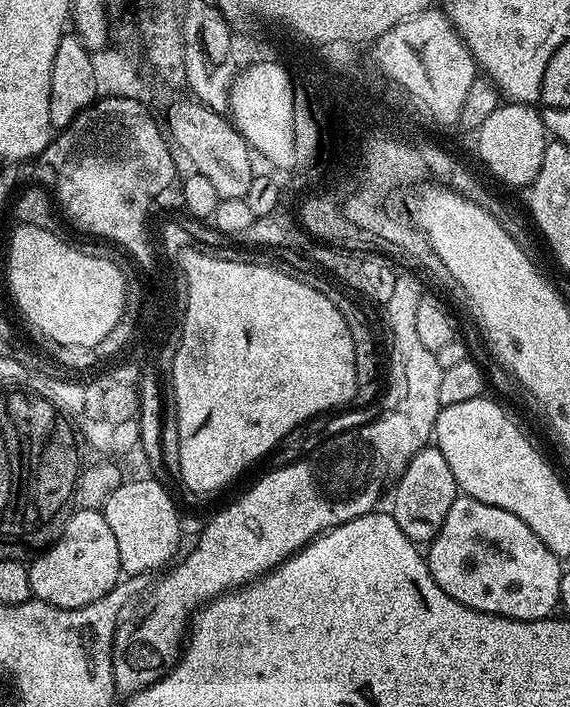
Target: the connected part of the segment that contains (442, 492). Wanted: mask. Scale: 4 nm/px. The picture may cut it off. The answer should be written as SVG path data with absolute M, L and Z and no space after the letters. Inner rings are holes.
M435 446L423 448L406 466L404 472L399 473L396 484L396 497L392 500L390 515L394 522L398 522L398 530L406 534L417 546L431 544L438 534L442 522L446 522L446 514L450 514L450 506L454 506L458 495L456 479L442 458L442 450Z

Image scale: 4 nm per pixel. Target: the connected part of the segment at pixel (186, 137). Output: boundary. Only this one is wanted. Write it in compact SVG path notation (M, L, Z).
M195 98L176 100L168 108L166 132L171 143L192 163L191 171L206 178L218 190L220 199L244 198L250 190L254 175L252 169L253 149L249 148L236 125L227 115L215 112Z

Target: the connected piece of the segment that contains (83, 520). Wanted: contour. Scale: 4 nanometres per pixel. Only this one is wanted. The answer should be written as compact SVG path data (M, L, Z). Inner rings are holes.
M80 508L66 520L56 543L28 564L28 577L35 599L59 608L77 608L102 598L102 594L118 583L122 573L118 562L118 541L114 539L103 511Z

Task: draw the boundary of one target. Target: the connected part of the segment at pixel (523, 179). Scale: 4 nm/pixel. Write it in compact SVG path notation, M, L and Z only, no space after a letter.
M515 102L501 103L499 108L482 122L475 133L480 147L480 160L504 184L520 188L531 185L542 166L542 154L546 150L550 133L544 127L544 118L539 107Z

